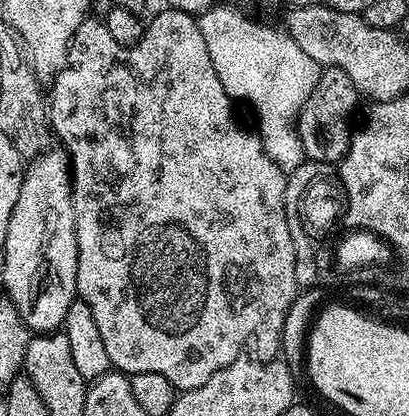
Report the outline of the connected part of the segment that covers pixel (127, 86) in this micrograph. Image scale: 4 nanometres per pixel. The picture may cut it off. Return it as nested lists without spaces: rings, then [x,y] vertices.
[[[85,16],[84,22],[78,27],[78,31],[74,31],[72,42],[68,45],[68,62],[62,67],[62,71],[51,82],[50,85],[50,129],[68,155],[68,163],[72,175],[72,206],[74,207],[74,231],[76,232],[76,242],[78,243],[78,271],[76,272],[76,291],[79,300],[86,303],[86,307],[90,307],[90,311],[94,315],[94,323],[98,323],[98,331],[102,334],[102,344],[106,346],[106,355],[110,355],[110,363],[112,369],[119,371],[125,375],[141,373],[142,371],[154,371],[157,375],[166,375],[166,379],[170,379],[170,383],[174,383],[174,387],[178,391],[185,389],[197,389],[202,387],[202,383],[206,383],[206,379],[210,379],[210,375],[214,375],[219,369],[226,369],[233,361],[241,356],[240,352],[244,349],[244,344],[257,333],[258,336],[264,337],[267,333],[275,334],[283,327],[287,312],[290,311],[291,303],[298,294],[298,286],[295,281],[295,257],[298,250],[298,243],[292,238],[292,229],[288,226],[288,209],[284,206],[289,200],[287,195],[287,176],[285,170],[278,167],[278,163],[274,163],[274,159],[270,159],[270,155],[266,155],[264,144],[260,142],[259,136],[251,128],[243,129],[236,122],[236,113],[234,102],[228,96],[226,87],[222,87],[222,79],[218,79],[218,71],[214,71],[214,63],[210,63],[210,51],[206,51],[206,39],[202,39],[202,31],[199,27],[192,29],[152,29],[145,28],[142,39],[136,45],[123,45],[118,43],[110,36],[110,31],[104,26],[103,20],[98,16]]]

